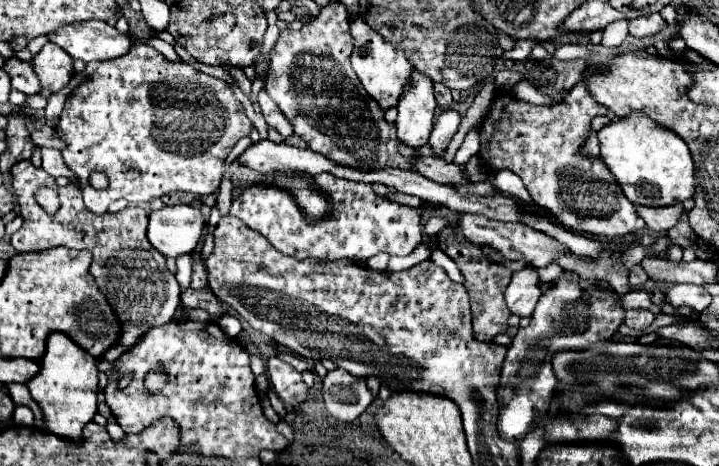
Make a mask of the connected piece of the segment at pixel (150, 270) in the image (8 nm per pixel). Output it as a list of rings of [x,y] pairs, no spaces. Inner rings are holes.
[[[30,161],[16,163],[16,169],[12,169],[12,187],[18,197],[20,215],[24,219],[22,227],[12,235],[12,245],[18,253],[40,253],[50,247],[68,247],[68,249],[88,249],[94,255],[90,273],[96,279],[96,285],[106,295],[108,303],[112,303],[120,323],[124,325],[124,337],[120,337],[122,345],[132,345],[138,337],[142,337],[152,327],[168,323],[180,303],[180,285],[174,279],[174,275],[166,267],[150,267],[148,263],[140,265],[136,263],[136,257],[140,257],[140,251],[122,251],[122,249],[142,249],[150,251],[152,245],[146,239],[146,233],[140,231],[136,221],[128,219],[124,215],[126,209],[118,211],[116,215],[104,213],[94,215],[90,213],[76,187],[58,187],[55,178],[48,175],[42,167],[35,167]],[[40,187],[52,187],[62,197],[62,207],[56,215],[44,213],[44,209],[36,203],[34,193]]]

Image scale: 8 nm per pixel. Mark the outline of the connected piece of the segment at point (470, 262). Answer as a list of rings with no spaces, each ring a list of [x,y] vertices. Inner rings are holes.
[[[442,233],[436,237],[436,243],[442,251],[446,251],[448,255],[452,255],[452,259],[456,261],[458,269],[462,271],[462,275],[466,277],[464,287],[470,295],[470,305],[472,305],[472,331],[474,337],[478,341],[492,341],[496,335],[506,333],[508,329],[508,317],[510,311],[504,303],[504,289],[508,287],[510,279],[512,279],[512,271],[504,265],[496,265],[480,245],[474,245],[472,241],[464,239],[462,233]],[[454,235],[454,237],[450,237]]]

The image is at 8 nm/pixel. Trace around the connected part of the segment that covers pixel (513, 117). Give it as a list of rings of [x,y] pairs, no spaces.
[[[584,81],[576,83],[564,97],[562,103],[552,105],[552,107],[538,107],[520,101],[512,89],[496,89],[496,97],[486,113],[486,117],[480,123],[480,161],[486,173],[492,171],[502,171],[508,169],[514,175],[518,175],[532,199],[536,201],[538,207],[546,209],[560,225],[578,231],[578,233],[588,233],[588,235],[604,235],[604,237],[622,237],[628,233],[640,233],[646,229],[644,219],[636,213],[636,207],[624,199],[622,187],[616,183],[614,175],[606,171],[606,165],[602,163],[600,157],[592,159],[582,155],[582,145],[588,139],[590,133],[590,123],[598,115],[606,115],[608,109],[596,99],[592,99],[588,87]]]

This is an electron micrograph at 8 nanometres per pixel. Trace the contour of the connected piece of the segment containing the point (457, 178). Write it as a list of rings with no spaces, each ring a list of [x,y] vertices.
[[[422,157],[416,163],[412,163],[412,169],[420,175],[424,175],[430,181],[442,183],[442,185],[466,185],[468,181],[462,177],[462,167],[448,163],[444,159],[432,159]]]

